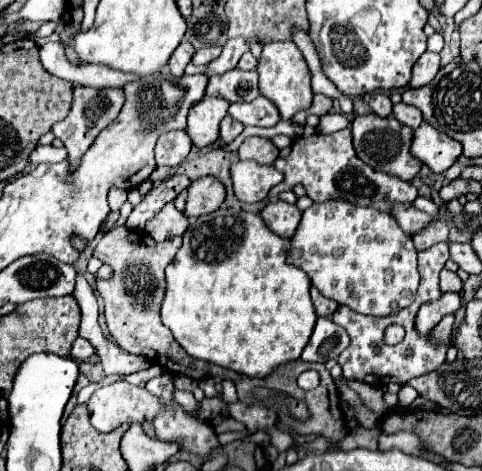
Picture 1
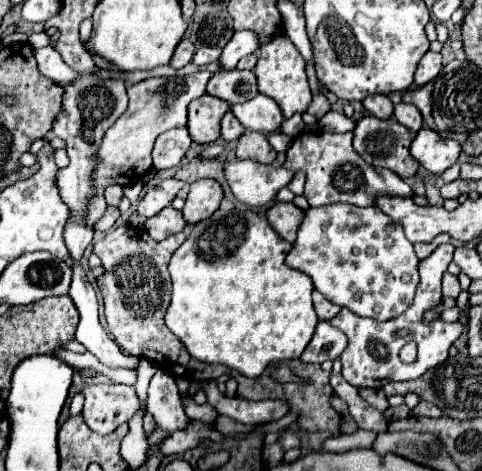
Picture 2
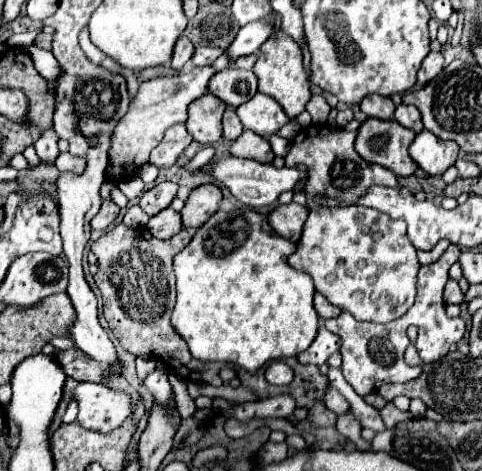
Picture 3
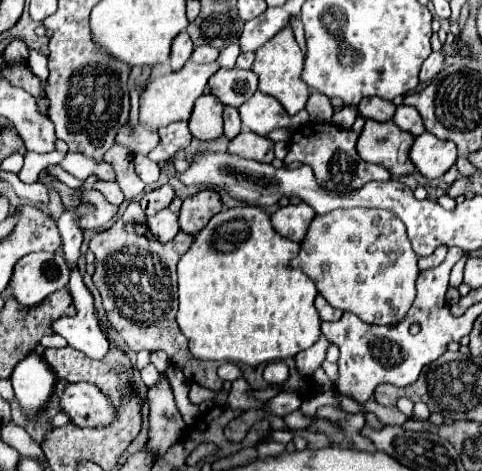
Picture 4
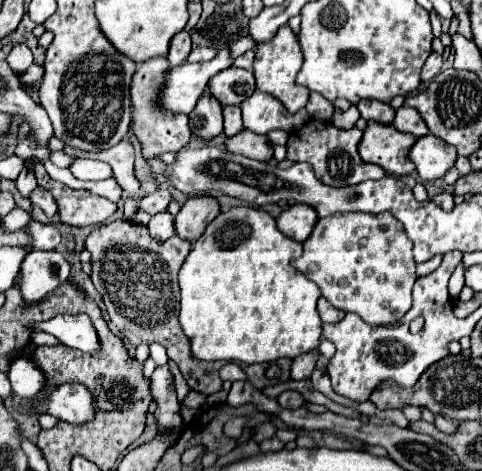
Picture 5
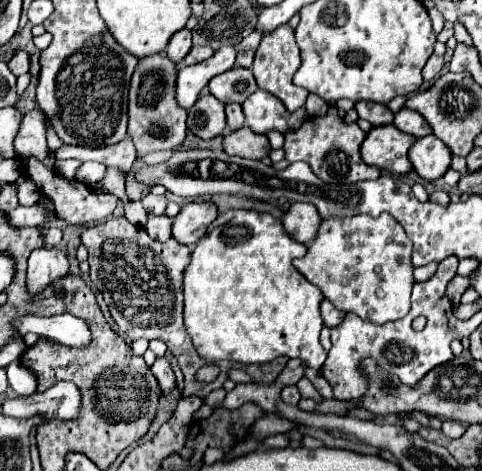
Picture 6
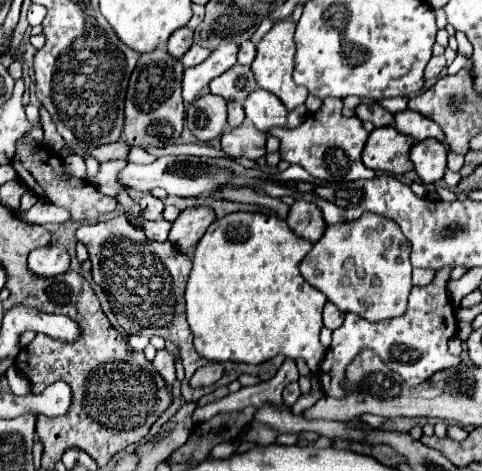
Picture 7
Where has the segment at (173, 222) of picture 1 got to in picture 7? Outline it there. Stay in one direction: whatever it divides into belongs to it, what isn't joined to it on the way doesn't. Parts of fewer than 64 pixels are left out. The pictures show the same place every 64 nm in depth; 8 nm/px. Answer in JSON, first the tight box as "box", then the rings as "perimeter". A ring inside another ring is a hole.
{"box":[142,220,170,242],"perimeter":[[[156,220],[156,222],[144,222],[142,230],[148,236],[148,240],[156,240],[156,242],[164,242],[168,238],[170,232],[170,222],[166,220]]]}

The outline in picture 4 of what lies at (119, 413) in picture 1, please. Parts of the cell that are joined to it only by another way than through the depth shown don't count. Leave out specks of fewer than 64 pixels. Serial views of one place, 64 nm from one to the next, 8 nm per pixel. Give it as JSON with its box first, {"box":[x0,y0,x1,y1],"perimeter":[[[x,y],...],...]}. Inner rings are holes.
{"box":[60,382,116,428],"perimeter":[[[88,382],[66,386],[60,396],[60,412],[68,414],[68,418],[82,428],[108,426],[116,416],[110,400]]]}

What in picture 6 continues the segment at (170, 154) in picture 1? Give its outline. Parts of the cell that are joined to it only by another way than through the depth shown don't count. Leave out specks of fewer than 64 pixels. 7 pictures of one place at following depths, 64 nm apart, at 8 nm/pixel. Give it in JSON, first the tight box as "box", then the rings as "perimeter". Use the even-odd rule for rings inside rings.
{"box":[128,54,186,154],"perimeter":[[[164,54],[144,56],[132,74],[128,94],[128,136],[140,154],[154,150],[172,150],[184,142],[186,136],[186,110],[176,104],[176,64]]]}

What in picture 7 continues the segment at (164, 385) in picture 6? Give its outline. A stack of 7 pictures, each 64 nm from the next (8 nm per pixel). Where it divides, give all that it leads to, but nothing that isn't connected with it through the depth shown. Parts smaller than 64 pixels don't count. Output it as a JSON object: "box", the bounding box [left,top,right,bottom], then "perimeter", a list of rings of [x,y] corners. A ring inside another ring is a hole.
{"box":[154,348,176,384],"perimeter":[[[166,348],[158,350],[156,352],[156,358],[154,358],[154,366],[156,370],[162,374],[162,378],[166,380],[166,384],[172,384],[176,380],[176,368],[174,368],[174,362],[176,362],[176,356],[172,352],[168,352]]]}

